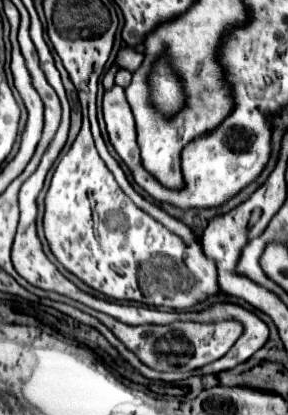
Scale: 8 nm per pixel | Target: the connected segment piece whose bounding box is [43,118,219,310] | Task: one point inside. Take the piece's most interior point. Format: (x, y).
(116, 257)

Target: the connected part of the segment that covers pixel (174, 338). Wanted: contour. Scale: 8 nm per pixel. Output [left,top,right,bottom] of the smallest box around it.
[93,312,243,370]

